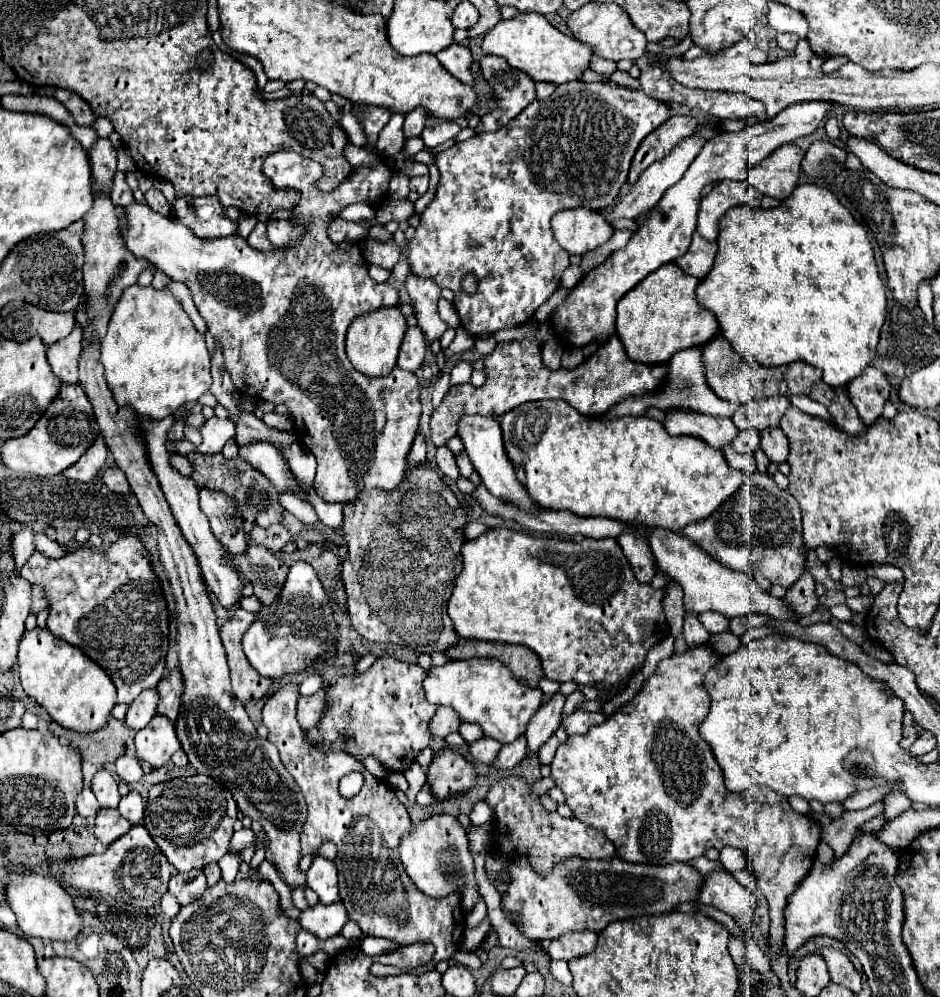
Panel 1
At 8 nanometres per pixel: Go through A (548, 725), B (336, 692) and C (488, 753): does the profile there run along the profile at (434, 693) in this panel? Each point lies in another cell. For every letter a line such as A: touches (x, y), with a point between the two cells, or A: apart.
A: touches (531, 718)
B: touches (424, 692)
C: touches (494, 740)

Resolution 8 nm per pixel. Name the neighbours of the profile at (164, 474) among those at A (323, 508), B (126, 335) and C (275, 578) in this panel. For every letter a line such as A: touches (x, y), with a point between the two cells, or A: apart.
A: apart
B: touches (159, 419)
C: touches (235, 567)

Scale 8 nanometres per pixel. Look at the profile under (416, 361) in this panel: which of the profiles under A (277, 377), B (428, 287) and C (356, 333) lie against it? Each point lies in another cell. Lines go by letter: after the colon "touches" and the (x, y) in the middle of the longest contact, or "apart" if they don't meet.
A: touches (404, 369)
B: touches (421, 331)
C: touches (400, 345)

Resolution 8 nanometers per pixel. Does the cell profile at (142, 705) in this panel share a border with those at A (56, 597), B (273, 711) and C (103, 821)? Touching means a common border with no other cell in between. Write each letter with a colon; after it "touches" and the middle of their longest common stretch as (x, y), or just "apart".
A: touches (142, 692)
B: apart
C: apart

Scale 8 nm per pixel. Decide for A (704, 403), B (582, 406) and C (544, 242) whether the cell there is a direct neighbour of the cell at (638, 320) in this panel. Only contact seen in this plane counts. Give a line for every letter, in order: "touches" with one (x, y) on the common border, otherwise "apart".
A: touches (683, 349)
B: touches (632, 359)
C: apart

